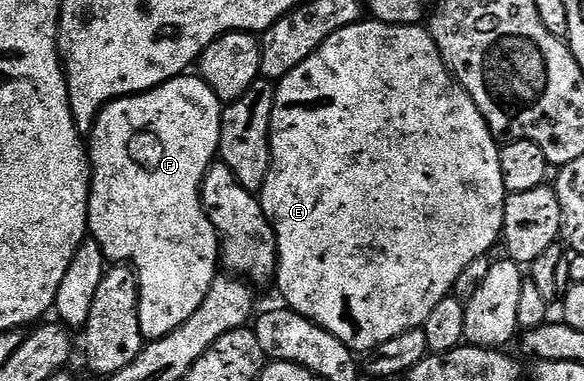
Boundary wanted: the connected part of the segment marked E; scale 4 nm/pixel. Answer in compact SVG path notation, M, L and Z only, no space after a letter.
M365 18L358 24L351 24L326 38L306 62L294 66L290 74L283 76L275 85L274 91L276 97L272 103L272 121L270 122L270 131L268 131L268 147L270 149L270 167L266 174L266 182L262 190L258 193L260 209L268 217L268 222L272 226L272 232L276 235L276 274L274 277L275 287L280 287L280 292L284 295L283 303L291 311L297 312L299 316L305 316L308 320L313 320L319 328L325 328L334 338L338 338L346 347L351 348L353 353L367 354L376 348L382 342L390 342L390 338L398 338L398 334L406 334L415 328L423 329L426 318L430 318L430 310L442 302L444 296L449 295L455 289L458 274L470 266L470 262L487 257L488 251L492 247L497 247L498 241L502 236L503 213L502 207L506 199L504 183L502 182L499 149L497 137L492 135L488 129L487 122L482 118L482 114L474 106L474 102L469 96L464 95L459 84L456 83L444 60L440 56L438 46L434 42L431 31L427 27L417 26L416 24L386 24L375 18Z

